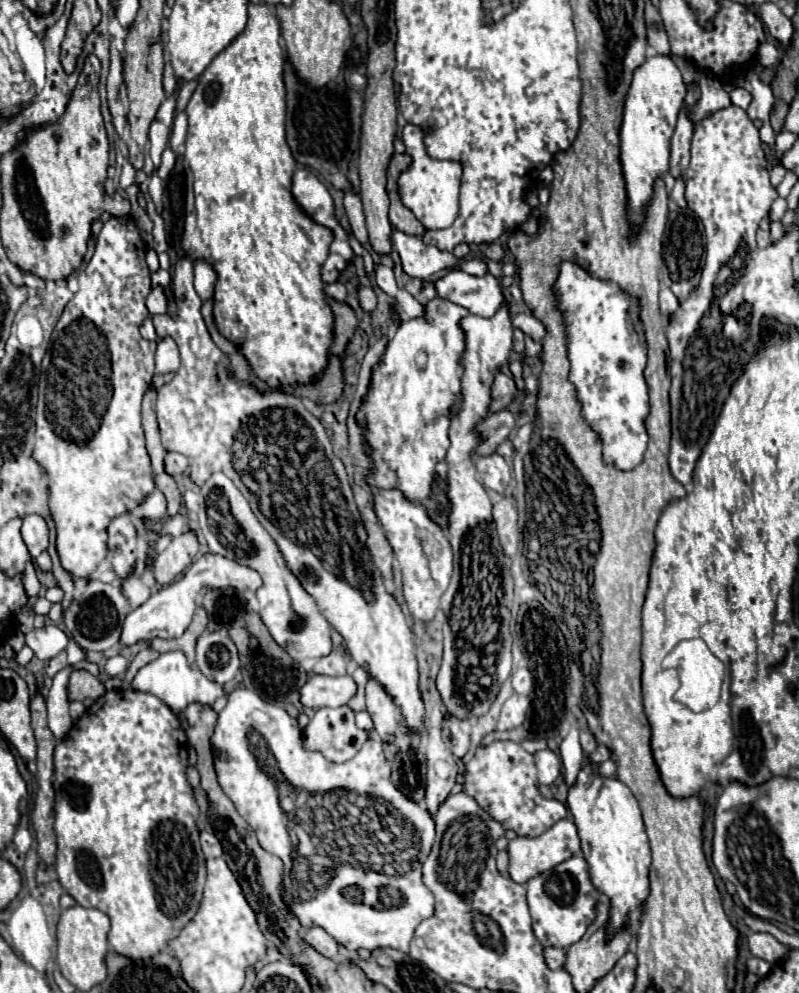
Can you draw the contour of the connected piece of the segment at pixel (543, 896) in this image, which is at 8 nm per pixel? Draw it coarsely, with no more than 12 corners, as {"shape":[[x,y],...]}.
{"shape":[[574,855],[530,879],[534,935],[578,943],[600,893]]}

